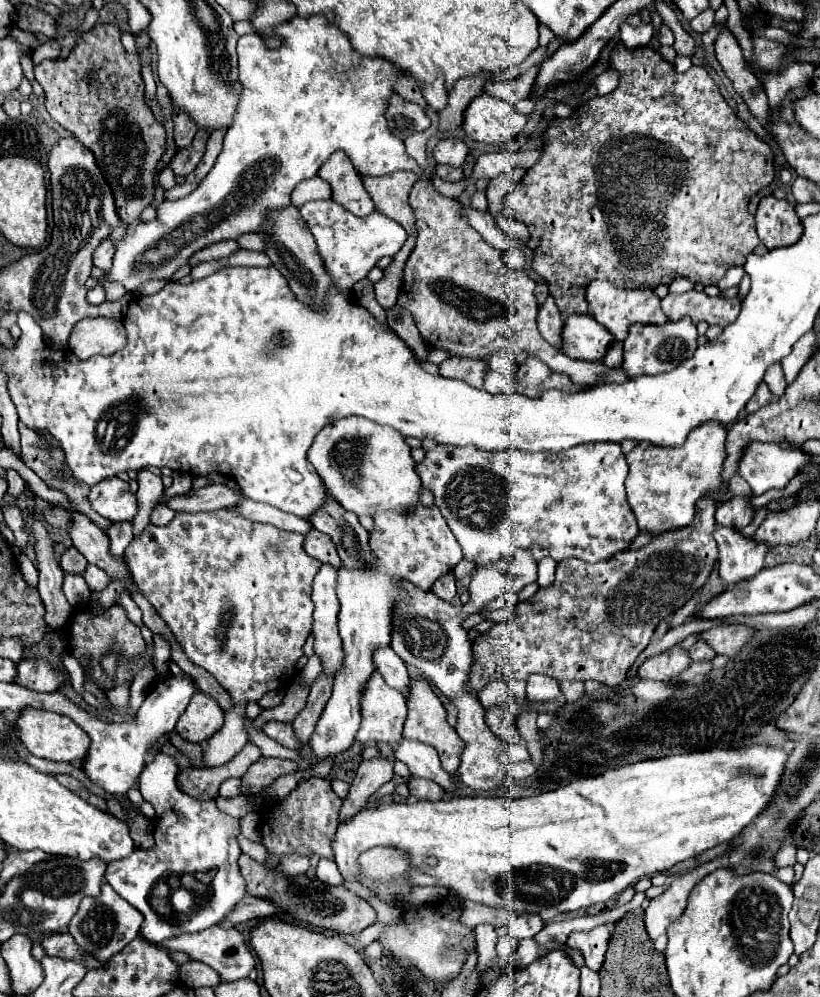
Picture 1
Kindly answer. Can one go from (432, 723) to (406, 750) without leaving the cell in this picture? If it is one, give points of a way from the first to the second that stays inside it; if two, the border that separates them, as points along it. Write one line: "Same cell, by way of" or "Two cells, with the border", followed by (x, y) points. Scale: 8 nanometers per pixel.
Two cells, with the border (402, 736), (418, 739), (423, 743), (432, 745), (439, 754), (443, 769), (455, 778)

